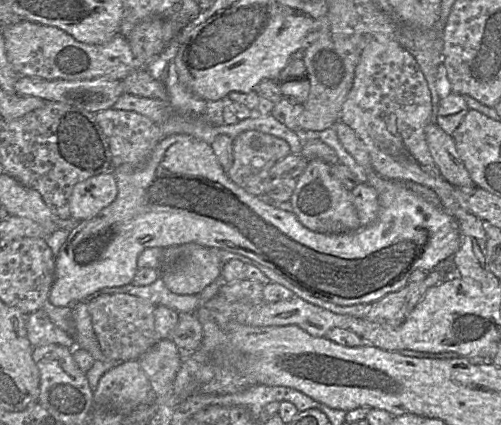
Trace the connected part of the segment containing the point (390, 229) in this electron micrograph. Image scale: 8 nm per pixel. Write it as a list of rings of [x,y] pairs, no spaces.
[[[338,121],[334,125],[334,129],[336,130],[338,138],[345,150],[351,154],[357,163],[365,169],[368,176],[367,184],[372,186],[378,194],[380,208],[378,218],[373,224],[363,226],[355,232],[344,234],[325,234],[311,231],[302,225],[294,213],[270,206],[264,203],[260,197],[249,194],[244,189],[236,185],[228,177],[227,172],[219,163],[213,149],[207,143],[195,139],[190,135],[178,134],[168,136],[160,140],[151,155],[143,164],[123,164],[114,169],[113,172],[118,186],[116,199],[109,206],[101,210],[95,217],[89,220],[81,221],[77,227],[70,231],[67,240],[62,245],[58,255],[55,257],[55,277],[49,292],[48,301],[55,307],[71,307],[75,303],[85,301],[88,297],[104,288],[120,287],[131,284],[139,269],[137,265],[139,255],[145,249],[154,247],[166,248],[175,245],[198,244],[205,247],[215,247],[235,252],[272,269],[291,284],[306,291],[311,296],[340,306],[372,304],[385,295],[391,292],[396,292],[405,287],[408,284],[409,277],[414,270],[419,269],[425,272],[431,271],[435,269],[441,261],[452,258],[460,246],[459,228],[454,218],[442,208],[434,206],[414,193],[402,181],[387,179],[374,172],[371,166],[370,156],[365,145],[356,135],[354,130],[347,124]]]

